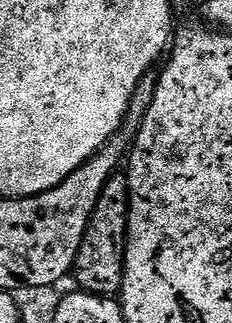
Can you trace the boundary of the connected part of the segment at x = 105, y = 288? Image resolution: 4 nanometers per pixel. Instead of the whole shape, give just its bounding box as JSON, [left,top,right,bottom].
[74,177,130,297]

